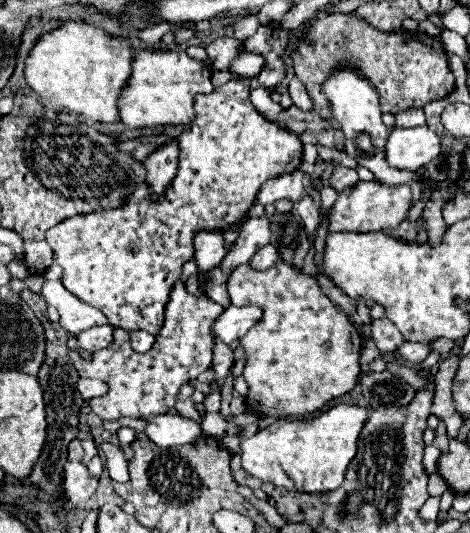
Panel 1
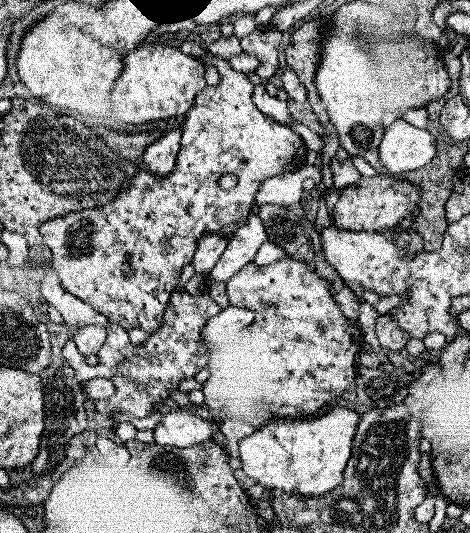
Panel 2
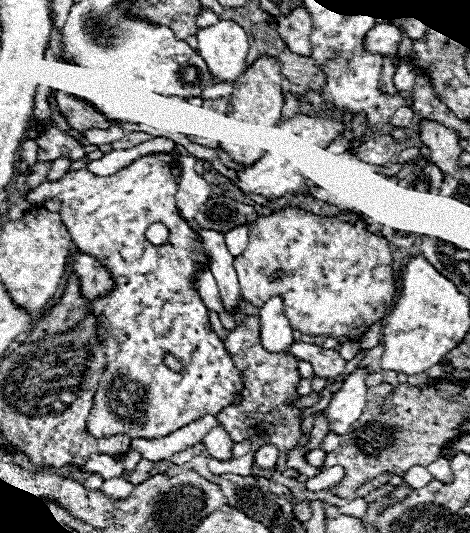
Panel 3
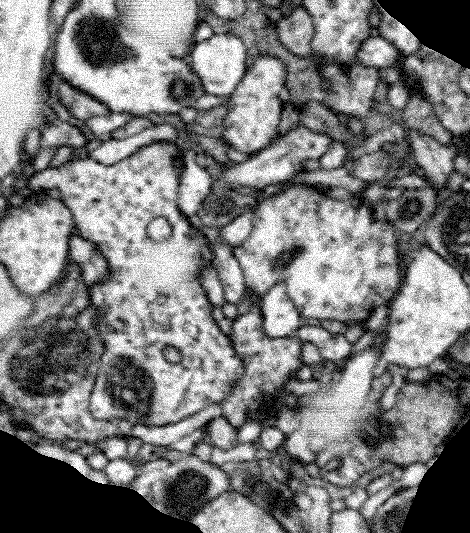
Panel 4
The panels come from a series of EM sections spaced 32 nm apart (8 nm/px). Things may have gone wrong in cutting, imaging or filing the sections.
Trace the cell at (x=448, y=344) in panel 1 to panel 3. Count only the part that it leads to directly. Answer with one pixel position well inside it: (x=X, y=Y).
(x=403, y=118)

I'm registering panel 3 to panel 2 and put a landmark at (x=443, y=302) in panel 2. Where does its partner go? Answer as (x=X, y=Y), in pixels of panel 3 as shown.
(x=377, y=93)

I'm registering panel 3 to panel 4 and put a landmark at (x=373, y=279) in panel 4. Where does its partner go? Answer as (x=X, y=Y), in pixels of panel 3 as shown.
(x=368, y=295)

